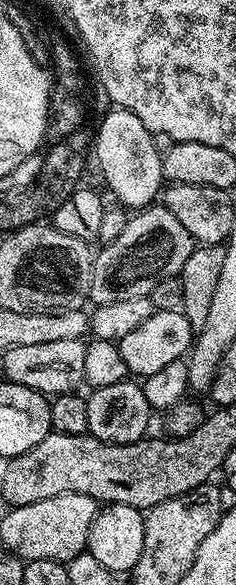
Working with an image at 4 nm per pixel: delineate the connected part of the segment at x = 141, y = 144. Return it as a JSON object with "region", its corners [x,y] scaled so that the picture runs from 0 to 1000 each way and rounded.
{"region":[[[470,185],[470,193],[415,214],[398,262],[432,287],[432,303],[483,328],[479,342],[551,361],[597,361],[674,335],[691,321],[686,263],[661,258],[653,229],[534,186]]]}

